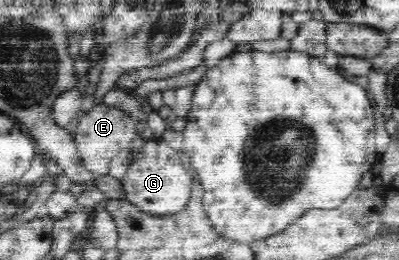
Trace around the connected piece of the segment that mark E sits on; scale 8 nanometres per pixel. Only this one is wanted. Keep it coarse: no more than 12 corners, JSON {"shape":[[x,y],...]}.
{"shape":[[101,103],[72,135],[83,166],[105,175],[140,133],[137,120]]}

